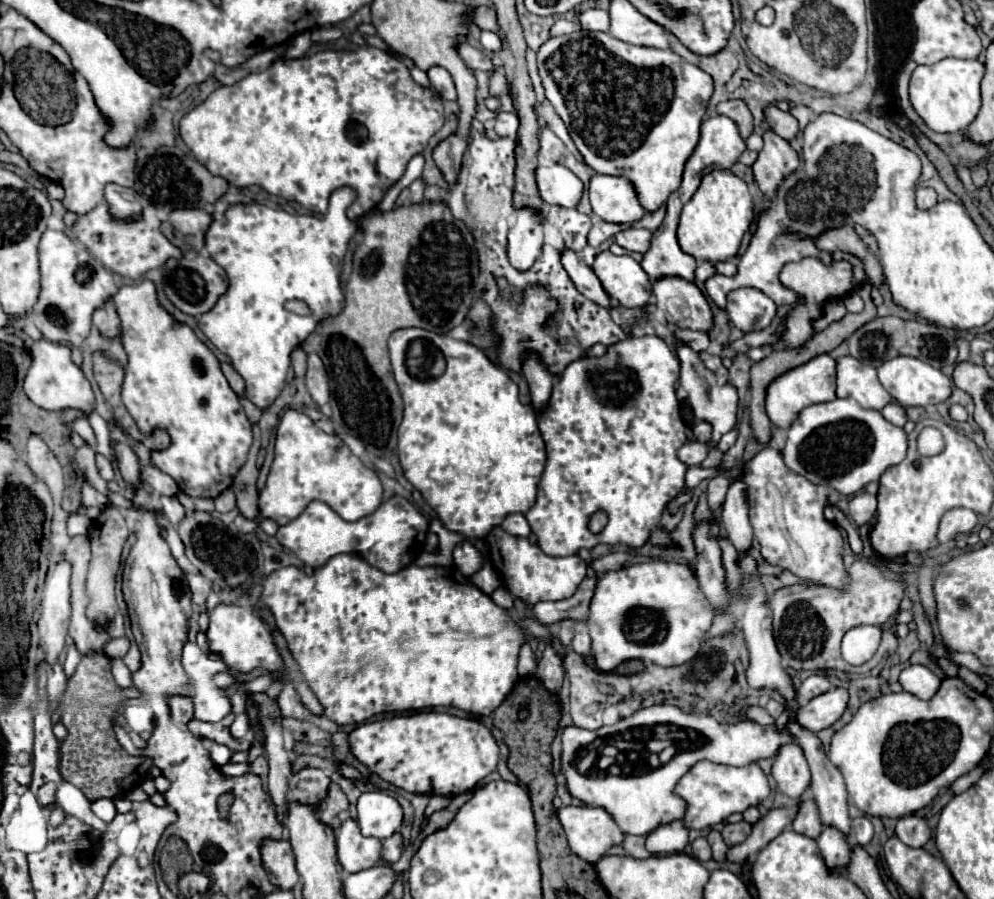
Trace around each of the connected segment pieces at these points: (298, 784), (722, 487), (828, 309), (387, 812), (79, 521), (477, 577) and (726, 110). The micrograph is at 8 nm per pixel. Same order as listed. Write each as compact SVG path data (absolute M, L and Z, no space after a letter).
M305 768L289 782L287 798L303 804L319 804L327 794L329 776L319 768Z
M717 476L717 478L711 478L711 480L709 480L707 498L709 498L709 506L711 506L711 508L721 506L721 502L725 500L727 488L729 488L729 480L727 480L725 476Z
M831 300L831 302L827 302L827 306L825 306L825 314L823 314L819 320L813 322L815 332L827 328L827 324L831 324L831 322L835 322L835 320L841 320L843 316L845 316L845 306L843 306L841 300Z
M384 790L365 792L357 800L357 824L365 836L379 840L395 834L403 820L401 804Z
M75 514L67 520L67 534L73 538L73 536L79 536L79 534L87 534L91 526L91 520L87 516L81 516L81 514Z
M489 562L485 564L485 568L481 568L477 574L473 574L473 576L471 576L471 582L473 582L479 590L483 590L483 592L487 592L487 594L491 594L495 588L499 588L499 586L501 586L499 576L495 574L495 570L491 568L491 564L489 564Z
M727 100L727 102L717 104L717 114L723 114L723 116L731 118L737 124L743 140L753 132L753 116L747 110L743 100Z

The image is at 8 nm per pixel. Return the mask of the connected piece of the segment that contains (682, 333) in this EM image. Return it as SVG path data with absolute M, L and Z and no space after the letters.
M675 330L675 338L689 346L695 352L703 352L709 348L709 336L705 332L695 332L695 330Z

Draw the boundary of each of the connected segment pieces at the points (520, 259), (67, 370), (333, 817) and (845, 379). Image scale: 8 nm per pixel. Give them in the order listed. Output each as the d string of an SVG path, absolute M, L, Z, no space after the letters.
M531 208L517 210L517 222L509 230L509 262L515 270L527 272L541 256L543 216Z
M37 340L31 346L33 364L25 376L23 390L33 404L45 410L63 410L63 408L77 408L85 416L95 410L95 394L85 378L83 370L71 360L71 350L63 344L55 344L49 340Z
M331 786L329 798L321 804L321 816L319 816L319 818L323 820L323 824L329 824L331 828L339 830L341 822L339 822L337 814L339 814L341 810L347 810L347 798L345 798L345 794L339 790L339 786Z
M853 356L837 360L837 396L853 398L863 408L881 410L891 402L889 392L877 378L873 366L865 366Z

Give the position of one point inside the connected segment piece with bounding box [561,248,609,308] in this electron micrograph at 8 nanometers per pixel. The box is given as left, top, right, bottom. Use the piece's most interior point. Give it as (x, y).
(583, 277)

